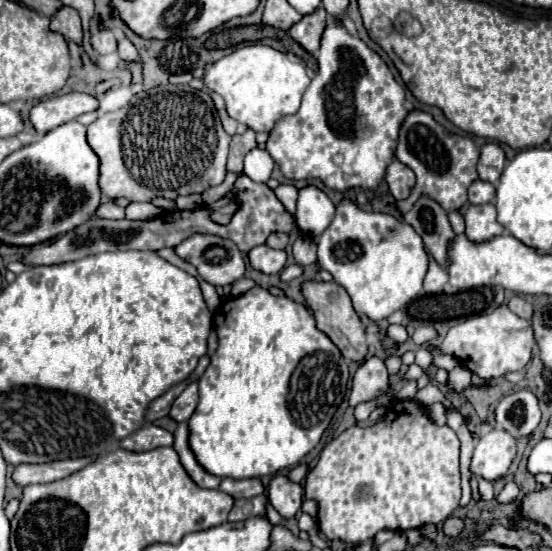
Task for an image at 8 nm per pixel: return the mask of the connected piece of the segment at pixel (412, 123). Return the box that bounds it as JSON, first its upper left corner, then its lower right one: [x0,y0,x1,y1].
[394,109,480,215]

